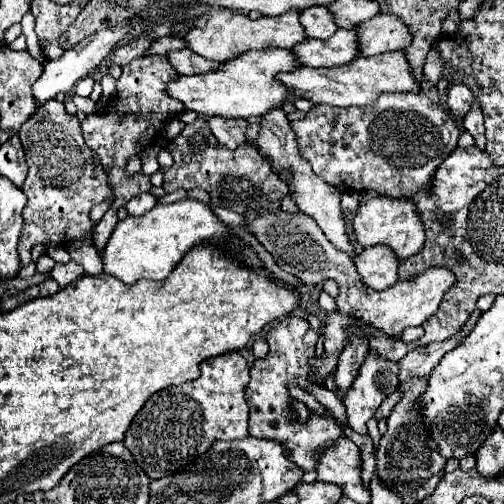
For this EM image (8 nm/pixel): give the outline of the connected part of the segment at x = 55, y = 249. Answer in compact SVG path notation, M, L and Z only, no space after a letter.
M53 244L45 246L46 252L56 263L68 263L71 260L70 255L62 246L55 246Z

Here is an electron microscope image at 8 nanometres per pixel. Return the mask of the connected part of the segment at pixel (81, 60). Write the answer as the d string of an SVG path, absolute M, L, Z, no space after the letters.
M125 22L125 24L117 26L117 28L99 30L99 32L95 32L93 36L89 36L89 38L81 40L79 44L75 44L71 50L65 50L65 54L63 54L61 58L49 60L49 62L43 66L43 74L41 74L41 76L37 78L37 82L31 86L33 96L35 96L35 100L37 100L37 106L43 106L47 100L55 98L55 94L59 94L59 92L65 92L65 94L71 92L73 86L75 86L81 78L89 76L89 74L111 54L111 50L113 50L117 44L123 42L123 38L125 38L125 34L127 34L129 30L131 30L131 24L129 24L129 22Z

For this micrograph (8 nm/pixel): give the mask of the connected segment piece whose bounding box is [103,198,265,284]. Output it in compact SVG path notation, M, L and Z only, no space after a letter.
M183 198L173 204L155 204L147 214L143 216L127 216L125 220L117 222L105 250L103 250L103 270L125 284L133 284L135 280L149 278L149 280L165 280L169 272L175 270L175 266L183 260L183 256L195 248L197 244L209 242L223 250L225 256L245 264L247 268L261 272L265 268L263 260L259 258L257 250L247 244L243 238L239 238L227 224L223 224L213 210L191 198Z

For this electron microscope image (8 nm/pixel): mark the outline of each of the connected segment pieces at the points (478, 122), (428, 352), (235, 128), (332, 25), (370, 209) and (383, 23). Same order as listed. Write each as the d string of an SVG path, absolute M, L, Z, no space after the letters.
M473 96L473 104L471 110L465 114L463 118L463 128L475 138L477 148L485 150L485 128L483 128L483 112L481 112L481 104L477 104L477 98Z
M459 332L459 334L451 336L449 340L413 348L413 350L407 352L407 356L399 362L399 364L401 364L399 382L405 380L407 376L429 376L429 372L433 372L433 368L441 362L441 358L443 358L449 350L457 348L465 338L467 338L467 334Z
M225 118L223 122L225 124L221 124L219 128L211 128L211 132L219 140L219 144L223 144L229 150L235 150L243 142L247 142L245 132L249 128L249 122L245 118Z
M311 6L301 12L301 24L309 38L325 40L337 32L337 22L333 20L333 14L327 10L327 6Z
M377 196L377 198L371 198L359 206L359 210L353 218L353 238L361 246L387 244L397 252L399 260L405 260L423 248L425 230L423 230L421 218L417 216L417 206L413 204L411 198Z
M381 14L357 26L361 36L361 54L375 56L389 50L405 50L413 42L407 24L393 14Z

